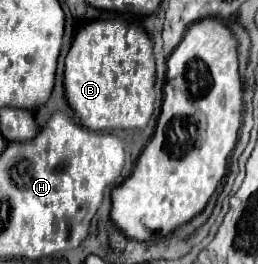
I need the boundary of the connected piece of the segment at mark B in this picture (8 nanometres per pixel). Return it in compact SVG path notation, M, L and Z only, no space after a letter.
M120 19L94 20L82 26L66 56L64 92L70 108L90 130L146 128L154 112L156 64L152 40L142 26Z

